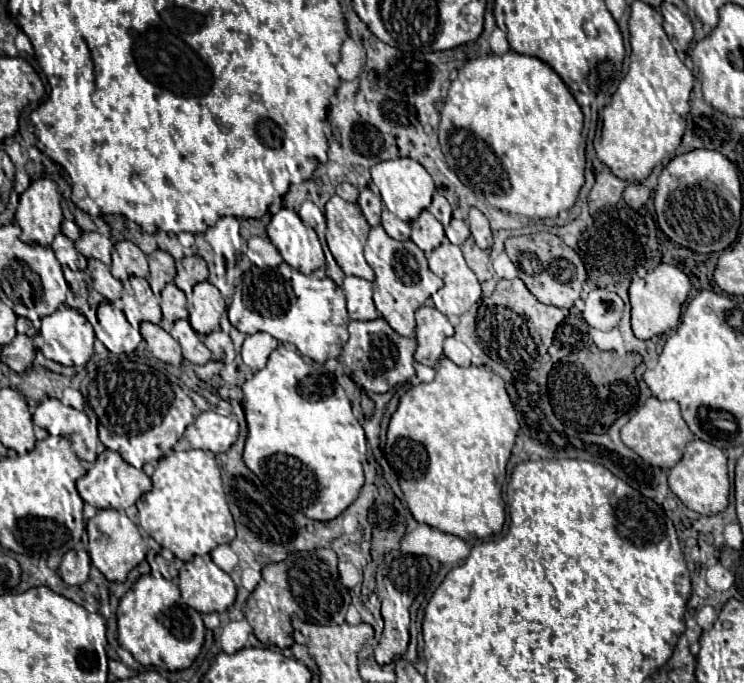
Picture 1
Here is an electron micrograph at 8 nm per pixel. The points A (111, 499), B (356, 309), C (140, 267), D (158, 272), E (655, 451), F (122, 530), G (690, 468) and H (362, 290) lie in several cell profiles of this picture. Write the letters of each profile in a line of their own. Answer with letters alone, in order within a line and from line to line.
A
B H
C
D
E
F
G

